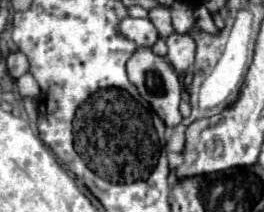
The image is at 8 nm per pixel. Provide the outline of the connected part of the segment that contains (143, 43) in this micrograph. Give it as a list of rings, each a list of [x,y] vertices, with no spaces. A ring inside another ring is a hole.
[[[126,17],[120,23],[120,31],[140,47],[152,47],[158,41],[158,31],[150,19]]]

